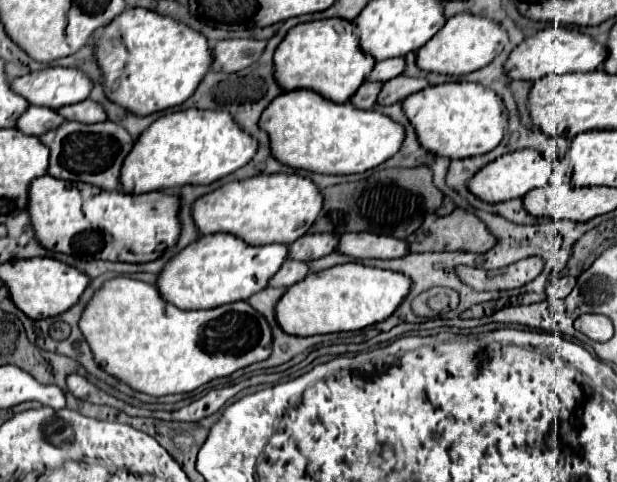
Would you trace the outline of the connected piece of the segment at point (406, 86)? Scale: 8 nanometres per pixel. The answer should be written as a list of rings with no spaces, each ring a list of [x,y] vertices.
[[[399,75],[399,77],[393,77],[391,81],[387,81],[383,85],[377,103],[381,103],[381,105],[393,105],[393,103],[399,103],[399,101],[407,99],[409,95],[413,95],[413,93],[425,89],[425,87],[429,87],[427,79]]]

